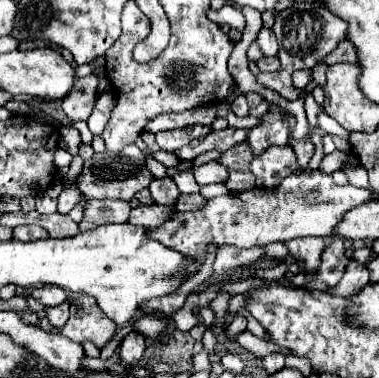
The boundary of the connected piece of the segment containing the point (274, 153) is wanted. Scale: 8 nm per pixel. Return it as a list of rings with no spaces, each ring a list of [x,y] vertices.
[[[270,146],[260,156],[250,162],[250,170],[256,176],[256,186],[274,188],[286,176],[298,168],[294,160],[294,150],[286,146]]]

